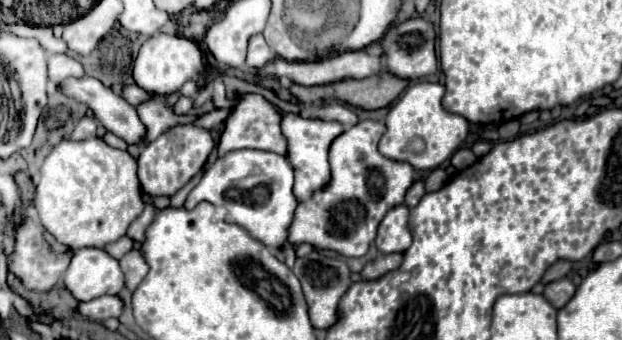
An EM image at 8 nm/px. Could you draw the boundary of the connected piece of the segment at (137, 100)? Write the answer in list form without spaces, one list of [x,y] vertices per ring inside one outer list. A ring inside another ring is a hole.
[[[127,84],[127,86],[123,86],[123,94],[121,94],[129,104],[133,104],[133,106],[137,106],[137,104],[141,104],[141,102],[145,102],[151,94],[149,92],[145,92],[143,88],[139,88],[137,84]]]

